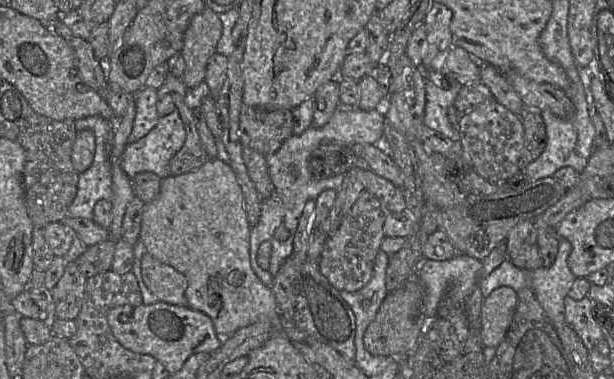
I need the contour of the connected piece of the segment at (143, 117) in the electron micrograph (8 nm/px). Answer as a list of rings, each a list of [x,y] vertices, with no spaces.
[[[144,86],[131,96],[136,105],[136,114],[128,143],[135,142],[147,135],[157,124],[158,90]]]

